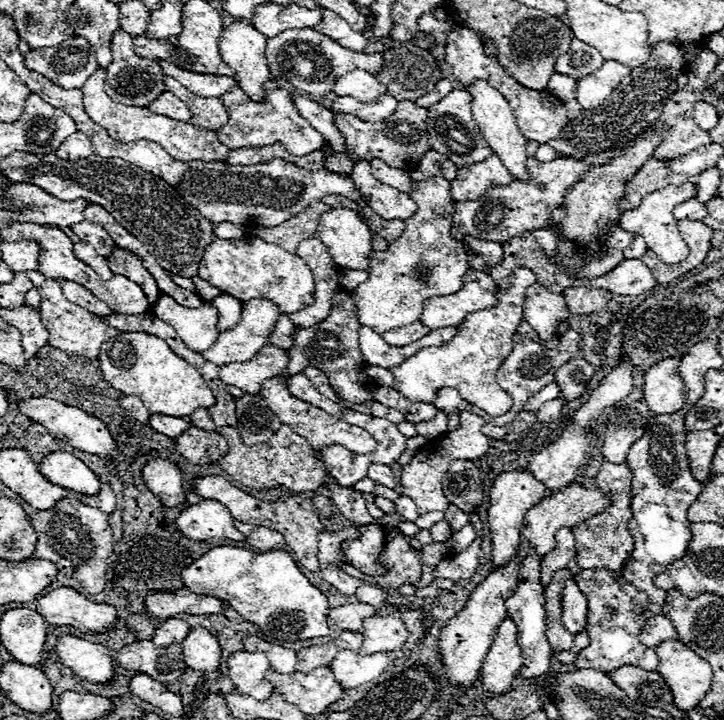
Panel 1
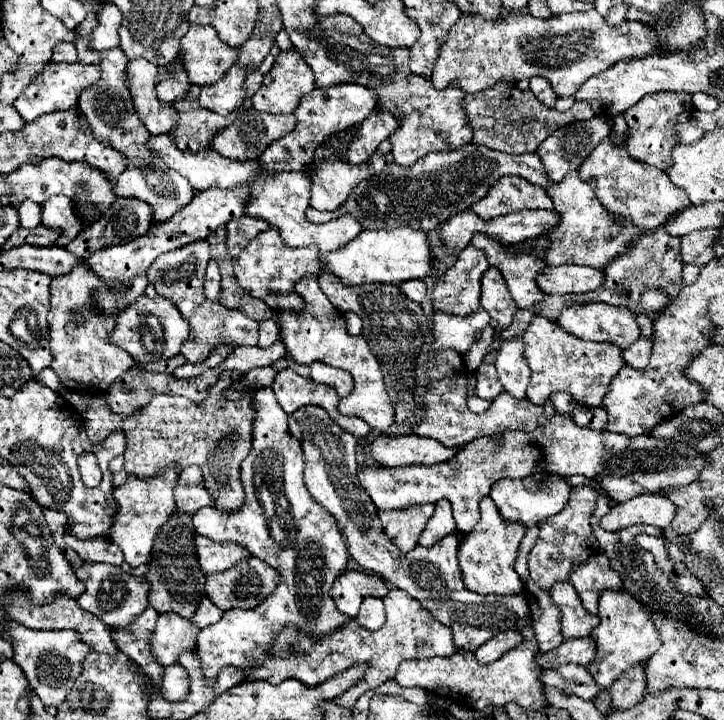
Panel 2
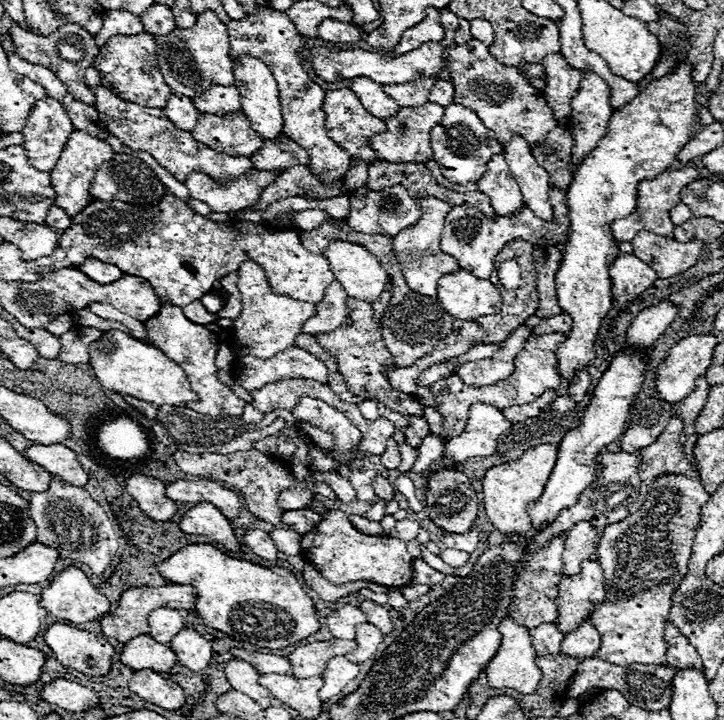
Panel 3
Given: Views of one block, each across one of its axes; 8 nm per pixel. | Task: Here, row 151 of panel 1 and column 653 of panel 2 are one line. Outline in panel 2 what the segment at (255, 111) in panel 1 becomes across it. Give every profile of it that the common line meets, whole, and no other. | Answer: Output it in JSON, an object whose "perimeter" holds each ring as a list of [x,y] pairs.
{"perimeter":[[[650,288],[648,292],[642,292],[642,296],[640,296],[640,308],[646,314],[660,316],[668,304],[670,304],[668,296],[664,296],[664,292],[660,292],[658,288]]]}

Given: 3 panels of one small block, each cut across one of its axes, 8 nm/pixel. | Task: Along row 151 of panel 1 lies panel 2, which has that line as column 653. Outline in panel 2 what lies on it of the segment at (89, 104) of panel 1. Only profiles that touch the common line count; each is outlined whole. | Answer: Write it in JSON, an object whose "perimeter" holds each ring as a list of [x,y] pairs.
{"perimeter":[[[630,128],[624,132],[622,144],[616,144],[614,138],[616,132],[608,134],[578,168],[578,176],[584,182],[588,182],[594,188],[594,192],[598,192],[598,200],[610,212],[630,218],[636,226],[644,230],[654,230],[662,226],[670,218],[670,214],[688,208],[688,194],[682,188],[676,188],[668,180],[668,174],[664,170],[658,170],[644,162],[636,162],[628,156],[626,144],[630,138]]]}

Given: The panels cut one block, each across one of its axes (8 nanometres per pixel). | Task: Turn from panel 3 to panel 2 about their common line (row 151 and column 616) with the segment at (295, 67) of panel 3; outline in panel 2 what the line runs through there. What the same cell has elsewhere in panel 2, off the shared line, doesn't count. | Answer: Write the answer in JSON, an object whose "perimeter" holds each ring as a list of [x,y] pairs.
{"perimeter":[[[600,302],[564,308],[564,312],[558,316],[558,324],[568,334],[574,334],[576,338],[592,340],[592,342],[612,342],[620,348],[630,346],[640,336],[640,326],[636,322],[636,314],[630,308],[616,308],[612,304],[600,304]]]}

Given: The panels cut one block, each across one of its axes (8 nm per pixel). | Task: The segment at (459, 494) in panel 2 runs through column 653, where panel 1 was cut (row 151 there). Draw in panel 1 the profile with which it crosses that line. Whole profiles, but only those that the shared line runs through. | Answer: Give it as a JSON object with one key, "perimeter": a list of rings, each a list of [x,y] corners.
{"perimeter":[[[452,90],[440,102],[430,106],[426,124],[428,124],[432,150],[444,154],[456,166],[468,166],[472,162],[482,162],[484,158],[494,154],[488,142],[484,140],[482,130],[478,128],[476,120],[472,118],[472,96],[466,90]]]}

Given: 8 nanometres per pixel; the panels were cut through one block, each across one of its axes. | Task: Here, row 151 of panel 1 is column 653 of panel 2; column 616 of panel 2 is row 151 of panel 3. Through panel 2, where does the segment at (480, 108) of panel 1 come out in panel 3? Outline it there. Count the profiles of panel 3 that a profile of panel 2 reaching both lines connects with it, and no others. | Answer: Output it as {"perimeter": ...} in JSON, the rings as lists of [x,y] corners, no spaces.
{"perimeter":[[[514,134],[512,142],[504,144],[504,158],[510,166],[512,178],[520,186],[526,206],[538,218],[550,220],[554,216],[554,212],[548,202],[548,190],[550,190],[548,172],[534,160],[528,142],[524,138],[520,138],[518,134]]]}

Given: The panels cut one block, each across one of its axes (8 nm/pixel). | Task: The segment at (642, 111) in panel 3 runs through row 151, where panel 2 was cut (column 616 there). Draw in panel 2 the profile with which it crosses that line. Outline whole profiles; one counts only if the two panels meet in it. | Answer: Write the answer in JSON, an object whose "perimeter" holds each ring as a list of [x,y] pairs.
{"perimeter":[[[602,592],[598,616],[600,624],[590,634],[596,642],[596,656],[592,664],[588,664],[588,670],[600,688],[610,688],[626,670],[650,660],[650,656],[660,648],[660,636],[648,610],[628,592]]]}

